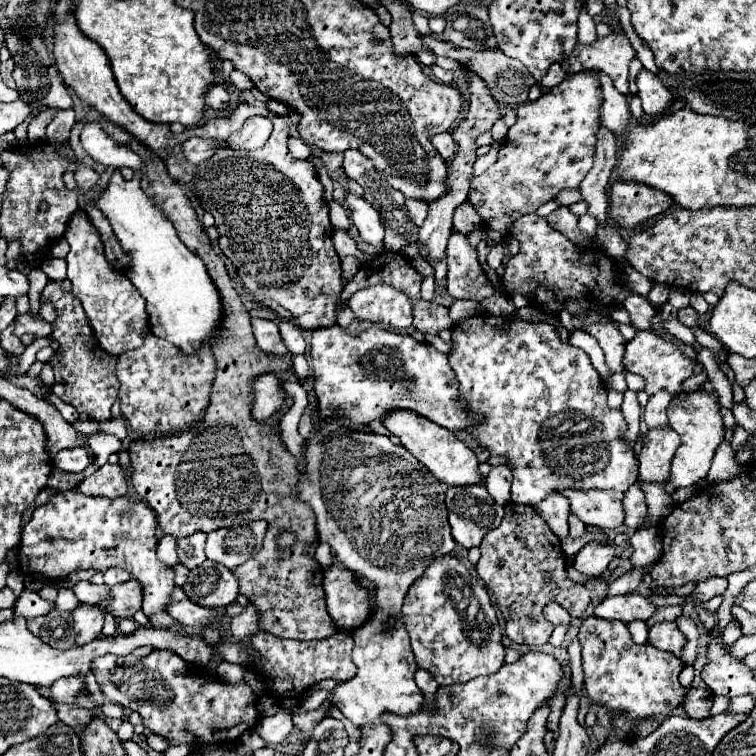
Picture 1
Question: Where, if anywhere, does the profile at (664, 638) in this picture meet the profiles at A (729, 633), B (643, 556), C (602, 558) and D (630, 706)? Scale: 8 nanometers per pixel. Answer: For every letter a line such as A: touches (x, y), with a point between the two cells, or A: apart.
A: apart
B: apart
C: apart
D: touches (663, 650)

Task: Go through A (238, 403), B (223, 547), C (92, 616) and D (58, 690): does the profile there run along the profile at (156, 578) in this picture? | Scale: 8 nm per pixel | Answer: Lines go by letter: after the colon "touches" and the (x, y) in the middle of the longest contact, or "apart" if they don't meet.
A: touches (149, 507)
B: apart
C: apart
D: apart

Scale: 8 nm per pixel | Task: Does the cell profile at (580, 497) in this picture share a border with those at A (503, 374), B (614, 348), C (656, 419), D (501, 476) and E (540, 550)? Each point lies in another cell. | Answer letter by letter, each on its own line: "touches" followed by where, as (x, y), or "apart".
A: touches (594, 489)
B: apart
C: apart
D: apart
E: apart

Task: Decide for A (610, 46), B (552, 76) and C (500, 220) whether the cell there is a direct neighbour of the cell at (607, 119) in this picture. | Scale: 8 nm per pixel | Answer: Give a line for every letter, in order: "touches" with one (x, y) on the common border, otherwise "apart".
A: touches (611, 82)
B: apart
C: touches (602, 97)

